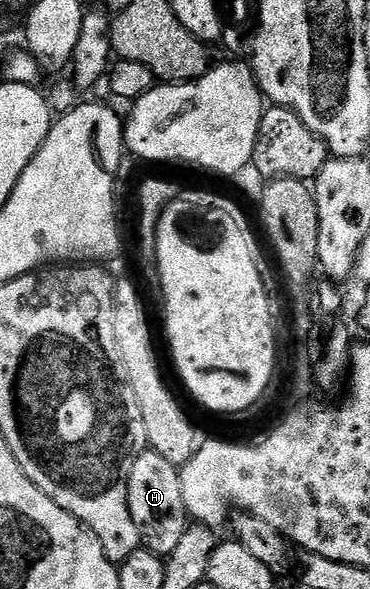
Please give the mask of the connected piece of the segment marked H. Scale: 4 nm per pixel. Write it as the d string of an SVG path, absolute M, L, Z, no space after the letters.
M149 449L142 452L138 461L134 461L134 469L130 469L128 504L130 517L134 517L134 525L138 525L141 544L155 555L172 555L190 526L190 516L182 501L180 467L166 461L166 457L157 451Z

